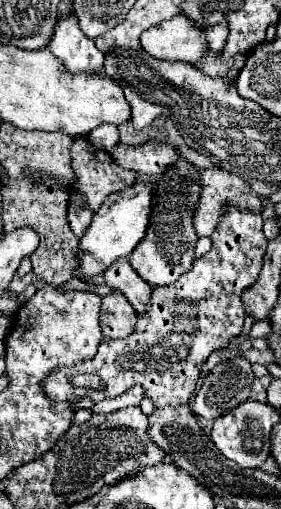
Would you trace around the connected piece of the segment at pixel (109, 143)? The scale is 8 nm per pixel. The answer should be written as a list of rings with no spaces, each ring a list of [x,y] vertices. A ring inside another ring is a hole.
[[[100,124],[100,128],[94,128],[90,134],[88,134],[90,142],[94,148],[102,148],[102,150],[112,150],[112,146],[116,144],[118,140],[118,126],[114,124]]]

